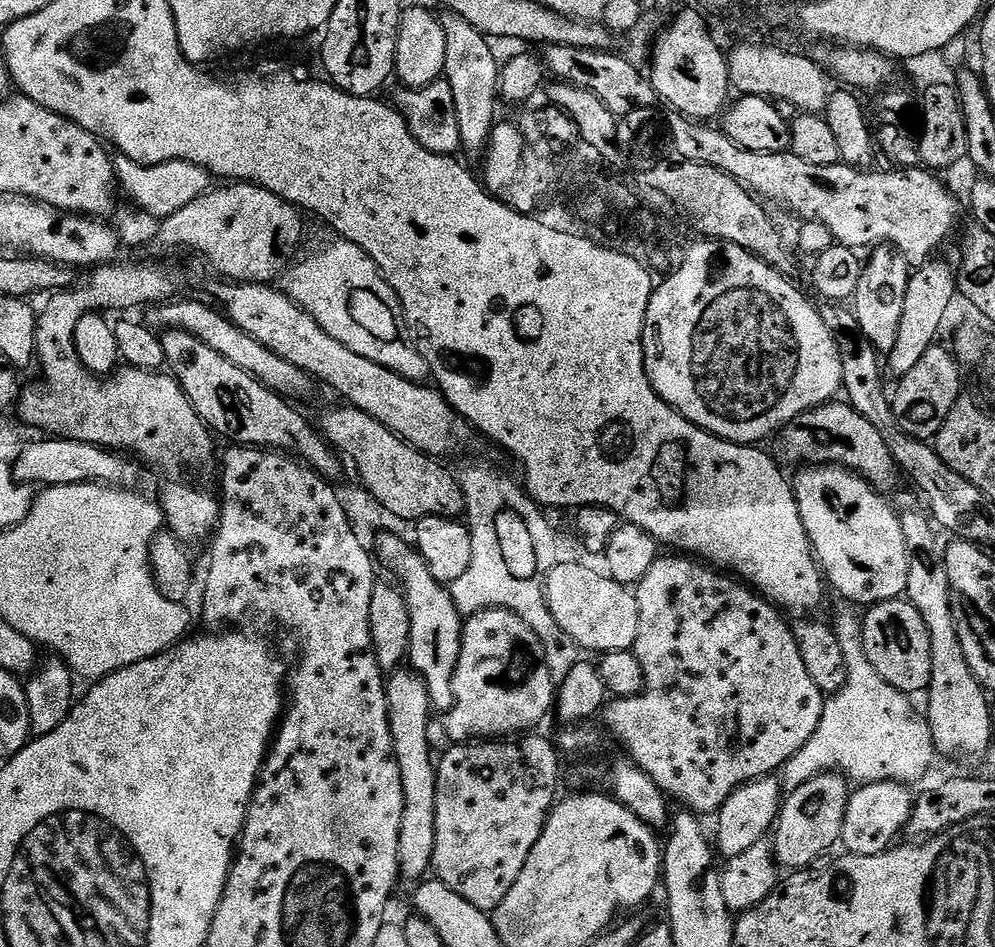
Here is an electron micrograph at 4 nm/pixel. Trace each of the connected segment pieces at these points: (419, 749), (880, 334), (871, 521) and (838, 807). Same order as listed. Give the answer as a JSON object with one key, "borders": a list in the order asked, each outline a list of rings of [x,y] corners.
{"borders":[[[[401,666],[396,669],[395,672],[391,673],[387,677],[384,689],[386,690],[386,706],[388,707],[388,721],[390,722],[390,734],[392,735],[392,753],[396,756],[398,762],[398,770],[402,774],[402,794],[404,795],[404,809],[402,810],[402,830],[398,834],[398,862],[400,863],[400,874],[401,877],[406,881],[416,880],[419,881],[421,878],[429,875],[432,867],[432,859],[434,858],[434,818],[436,817],[436,765],[437,761],[432,760],[432,744],[428,741],[428,727],[432,724],[432,716],[434,717],[434,709],[430,702],[430,694],[426,690],[426,682],[420,677],[417,672],[413,672],[411,667]]],[[[890,244],[873,247],[867,256],[860,269],[860,281],[854,297],[854,311],[862,334],[866,334],[866,338],[876,347],[877,352],[887,354],[894,350],[894,344],[898,342],[910,265],[907,258]]],[[[804,466],[797,472],[800,473],[797,474],[796,480],[794,476],[794,491],[796,493],[800,517],[802,518],[802,526],[806,526],[808,540],[812,543],[812,550],[816,554],[816,563],[819,564],[820,570],[824,574],[825,581],[827,581],[831,587],[832,584],[836,587],[835,595],[850,600],[857,606],[871,606],[886,602],[890,597],[896,598],[901,594],[907,593],[908,551],[906,550],[906,538],[902,534],[902,522],[900,521],[897,509],[894,510],[888,505],[889,497],[877,492],[863,476],[855,472],[850,472],[846,468],[838,468],[835,466]]],[[[837,771],[822,772],[787,793],[774,825],[774,859],[781,869],[807,869],[804,867],[814,863],[816,856],[838,844],[849,795],[849,781]]]]}

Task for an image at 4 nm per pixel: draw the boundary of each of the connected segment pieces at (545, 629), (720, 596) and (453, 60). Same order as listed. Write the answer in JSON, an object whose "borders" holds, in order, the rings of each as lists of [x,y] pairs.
{"borders":[[[[468,464],[458,472],[458,479],[464,495],[468,531],[472,534],[472,557],[470,570],[466,570],[466,574],[462,574],[462,578],[458,578],[450,586],[454,606],[464,618],[488,608],[505,608],[516,614],[541,640],[550,678],[559,686],[566,682],[566,674],[570,674],[570,670],[574,670],[576,663],[582,659],[582,649],[578,642],[574,642],[574,638],[570,638],[570,634],[566,634],[566,630],[562,630],[562,626],[558,626],[558,621],[554,619],[554,614],[550,614],[550,606],[546,602],[544,584],[548,580],[548,571],[558,563],[558,556],[556,536],[552,533],[547,518],[543,516],[545,513],[541,505],[519,483],[516,485],[506,473],[499,472],[488,464]]],[[[661,555],[657,558],[654,566],[650,566],[650,570],[646,570],[646,574],[634,588],[640,611],[638,638],[634,651],[642,666],[644,688],[637,696],[621,696],[613,699],[603,709],[602,721],[604,720],[605,726],[608,727],[609,734],[628,751],[625,752],[627,759],[637,764],[663,790],[665,796],[673,801],[681,800],[684,803],[681,805],[687,811],[697,814],[705,814],[704,812],[716,814],[726,802],[726,798],[730,798],[730,794],[734,794],[734,790],[738,790],[741,784],[759,780],[761,776],[779,773],[783,769],[784,763],[790,758],[794,758],[794,754],[798,754],[798,750],[802,750],[802,746],[806,746],[806,742],[810,742],[810,734],[814,734],[814,730],[818,730],[818,722],[822,718],[826,696],[825,693],[818,690],[818,686],[814,686],[810,673],[802,662],[802,654],[798,654],[798,642],[792,633],[792,624],[784,621],[780,617],[783,615],[769,601],[753,591],[751,587],[745,586],[687,555],[668,555],[672,556]]],[[[444,10],[439,13],[440,24],[446,34],[446,66],[443,79],[453,91],[454,108],[457,110],[461,149],[472,160],[479,161],[488,149],[492,130],[498,123],[496,104],[500,95],[501,61],[492,53],[489,37],[483,36],[466,18]]]]}

